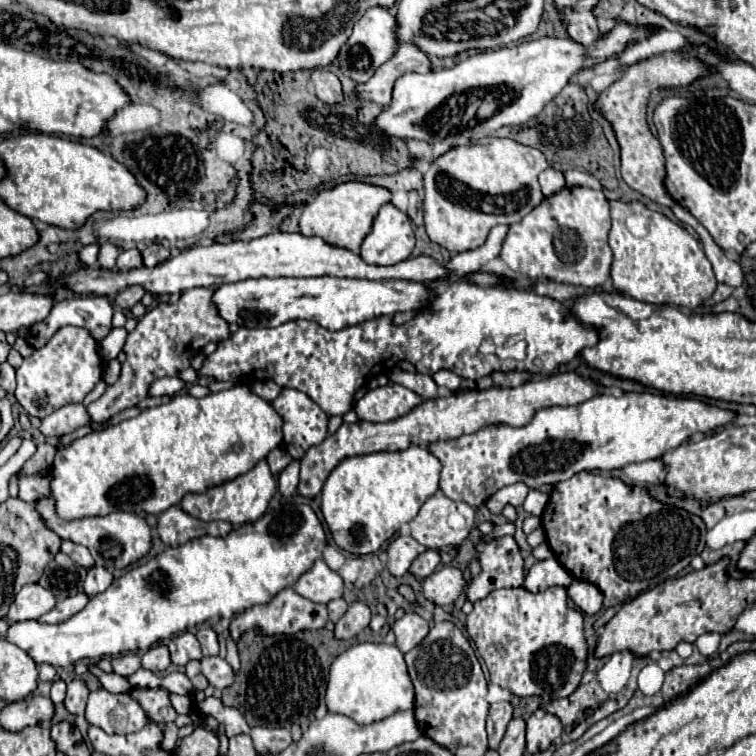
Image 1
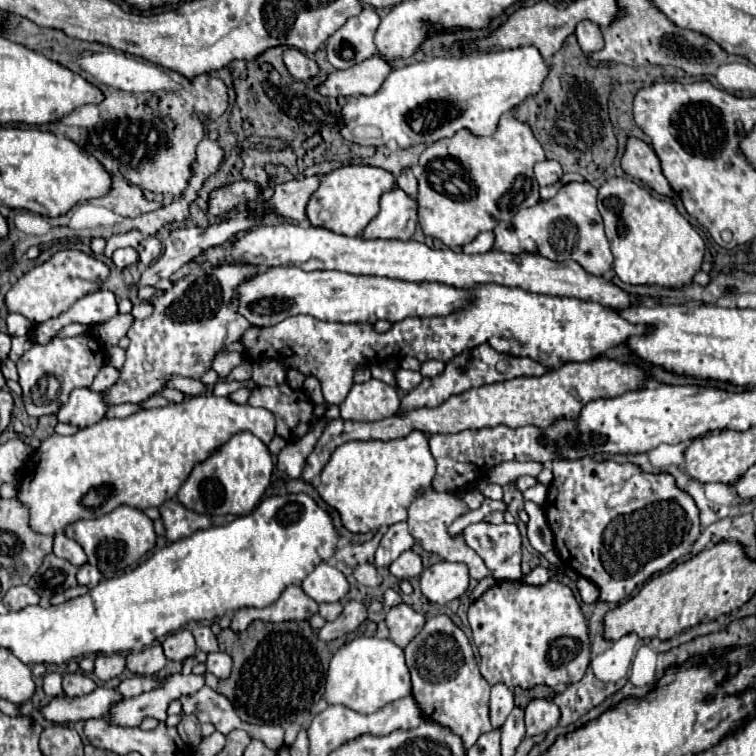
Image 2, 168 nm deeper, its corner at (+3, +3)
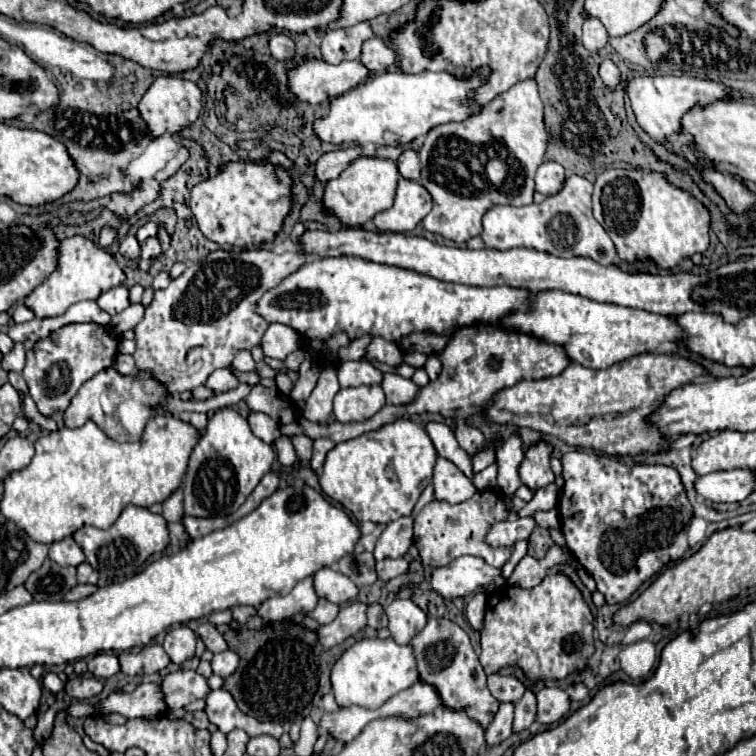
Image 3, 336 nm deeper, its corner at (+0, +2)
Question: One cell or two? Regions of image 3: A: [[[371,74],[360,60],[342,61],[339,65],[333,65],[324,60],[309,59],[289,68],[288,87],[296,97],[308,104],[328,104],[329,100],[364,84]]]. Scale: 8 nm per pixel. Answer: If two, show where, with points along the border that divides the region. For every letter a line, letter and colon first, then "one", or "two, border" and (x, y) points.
A: one

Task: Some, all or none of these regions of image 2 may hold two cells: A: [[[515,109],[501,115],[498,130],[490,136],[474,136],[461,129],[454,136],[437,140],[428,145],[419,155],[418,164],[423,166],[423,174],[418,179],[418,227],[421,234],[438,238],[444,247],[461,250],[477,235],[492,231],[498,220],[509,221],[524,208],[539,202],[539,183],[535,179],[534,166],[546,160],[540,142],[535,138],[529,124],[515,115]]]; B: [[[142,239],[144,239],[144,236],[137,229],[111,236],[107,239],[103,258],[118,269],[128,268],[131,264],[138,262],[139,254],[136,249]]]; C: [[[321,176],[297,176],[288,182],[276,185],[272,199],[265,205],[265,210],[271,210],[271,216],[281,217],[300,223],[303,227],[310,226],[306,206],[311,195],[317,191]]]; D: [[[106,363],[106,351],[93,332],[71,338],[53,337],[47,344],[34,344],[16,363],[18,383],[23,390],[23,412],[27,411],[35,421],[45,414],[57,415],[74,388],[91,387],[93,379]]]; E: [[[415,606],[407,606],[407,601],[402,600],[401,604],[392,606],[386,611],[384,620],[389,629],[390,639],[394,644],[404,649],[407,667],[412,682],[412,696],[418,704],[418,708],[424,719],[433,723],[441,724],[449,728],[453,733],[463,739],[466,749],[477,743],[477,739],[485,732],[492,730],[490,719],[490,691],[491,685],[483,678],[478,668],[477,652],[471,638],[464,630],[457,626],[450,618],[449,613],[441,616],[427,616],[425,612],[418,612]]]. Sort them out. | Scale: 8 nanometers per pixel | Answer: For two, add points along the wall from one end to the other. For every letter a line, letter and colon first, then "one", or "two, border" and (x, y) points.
A: one
B: two, border (135, 249), (132, 246), (119, 247), (110, 256), (109, 260)
C: one
D: one
E: two, border (427, 616), (421, 629), (406, 644), (404, 649)

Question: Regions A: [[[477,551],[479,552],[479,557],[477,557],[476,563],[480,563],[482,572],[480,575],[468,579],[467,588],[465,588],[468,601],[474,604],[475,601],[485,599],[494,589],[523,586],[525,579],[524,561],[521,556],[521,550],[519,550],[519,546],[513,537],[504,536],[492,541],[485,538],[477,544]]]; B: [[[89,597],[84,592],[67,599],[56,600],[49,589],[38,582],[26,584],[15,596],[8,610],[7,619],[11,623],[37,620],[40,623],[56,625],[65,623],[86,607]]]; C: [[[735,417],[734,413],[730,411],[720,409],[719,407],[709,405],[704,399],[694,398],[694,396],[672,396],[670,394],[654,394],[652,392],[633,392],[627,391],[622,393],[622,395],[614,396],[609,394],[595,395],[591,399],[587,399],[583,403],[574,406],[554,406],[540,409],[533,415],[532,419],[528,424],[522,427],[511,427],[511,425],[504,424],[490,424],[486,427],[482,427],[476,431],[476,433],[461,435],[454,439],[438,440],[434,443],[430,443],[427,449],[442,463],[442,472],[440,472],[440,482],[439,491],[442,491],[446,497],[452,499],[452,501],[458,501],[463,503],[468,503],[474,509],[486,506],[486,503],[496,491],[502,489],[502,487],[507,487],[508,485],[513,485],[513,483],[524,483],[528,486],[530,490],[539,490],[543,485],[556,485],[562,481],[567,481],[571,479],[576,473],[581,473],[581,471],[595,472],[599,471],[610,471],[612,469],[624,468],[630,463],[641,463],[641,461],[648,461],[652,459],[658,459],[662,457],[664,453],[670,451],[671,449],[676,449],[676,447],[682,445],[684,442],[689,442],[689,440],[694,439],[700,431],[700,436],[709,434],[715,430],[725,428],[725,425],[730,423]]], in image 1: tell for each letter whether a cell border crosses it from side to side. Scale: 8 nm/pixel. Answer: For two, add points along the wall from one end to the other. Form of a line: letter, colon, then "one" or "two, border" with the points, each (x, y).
A: one
B: two, border (57, 600), (50, 610), (41, 614), (36, 619)
C: one

